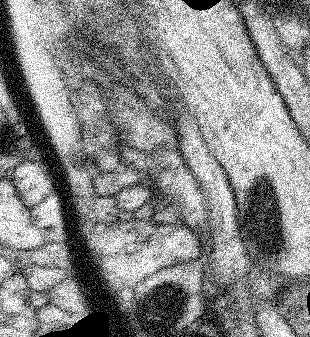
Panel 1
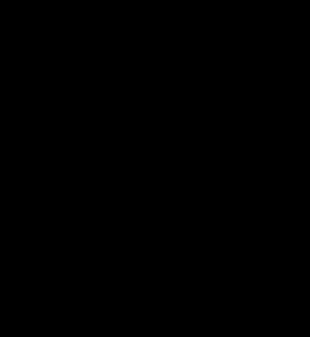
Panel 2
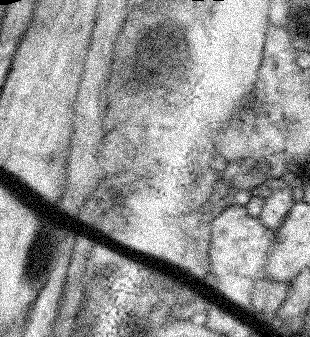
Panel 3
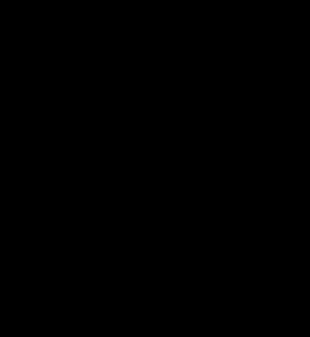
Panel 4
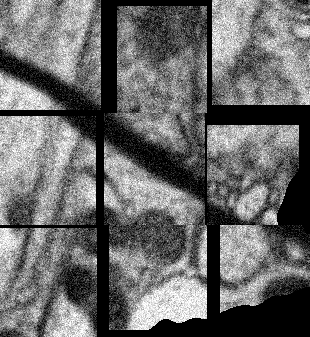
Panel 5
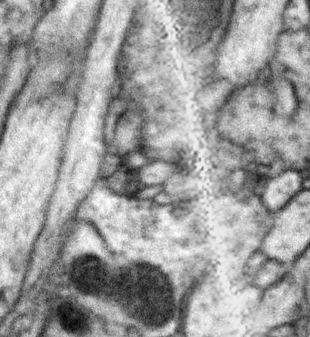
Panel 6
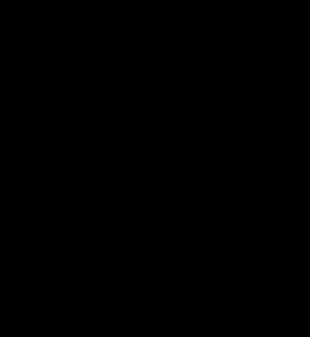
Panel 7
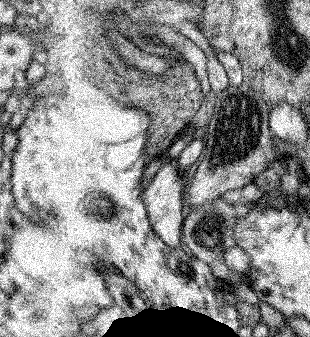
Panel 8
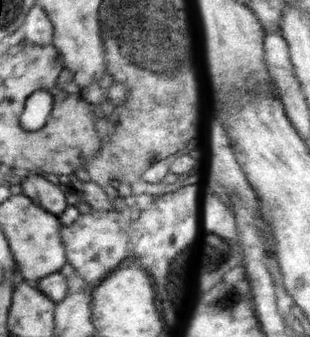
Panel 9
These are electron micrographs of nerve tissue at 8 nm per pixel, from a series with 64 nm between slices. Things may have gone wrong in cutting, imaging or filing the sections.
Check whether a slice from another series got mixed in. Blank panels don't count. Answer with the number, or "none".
8

